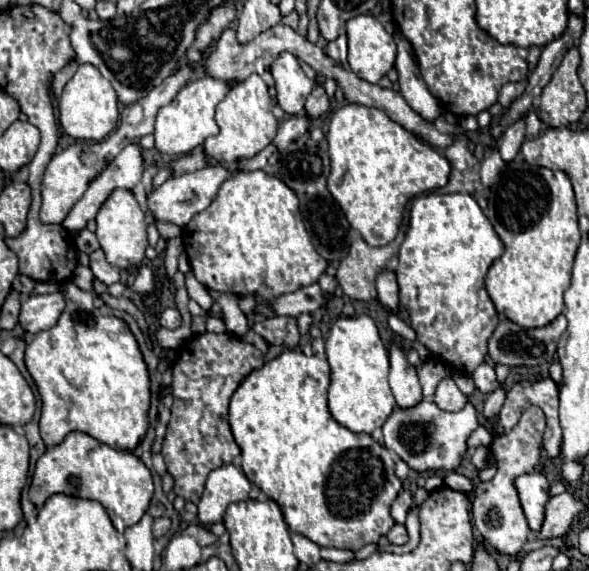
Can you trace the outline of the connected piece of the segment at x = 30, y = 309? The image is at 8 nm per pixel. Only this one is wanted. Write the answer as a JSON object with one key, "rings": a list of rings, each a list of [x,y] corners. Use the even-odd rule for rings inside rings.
{"rings":[[[60,290],[54,294],[30,296],[26,302],[22,302],[18,324],[28,334],[34,334],[40,330],[50,330],[58,322],[62,308],[64,308],[64,296]]]}

